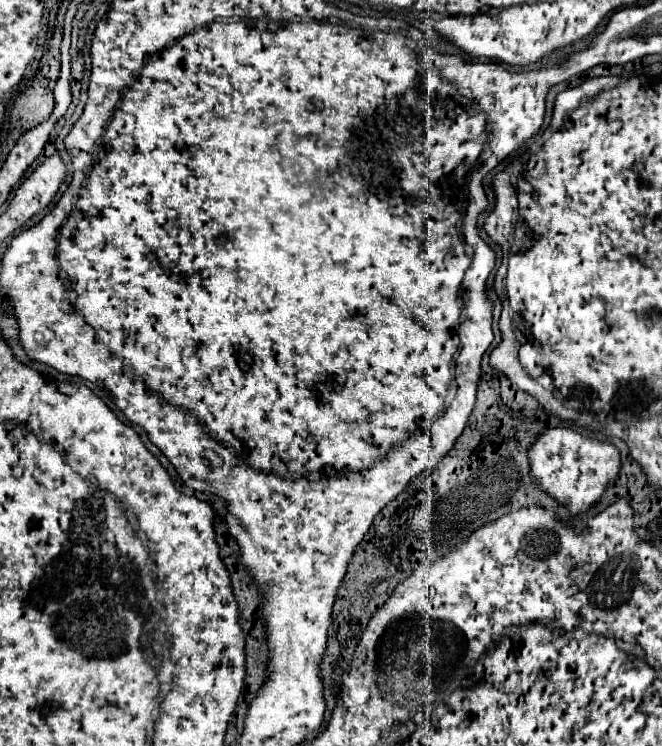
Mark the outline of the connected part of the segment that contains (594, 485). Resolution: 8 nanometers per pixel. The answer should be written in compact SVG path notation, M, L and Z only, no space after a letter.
M548 428L528 450L530 456L530 466L532 466L532 476L538 480L538 484L556 500L560 500L562 504L568 504L572 514L584 512L588 510L606 490L606 486L610 482L616 480L618 470L620 470L620 454L616 450L616 446L608 444L608 442L596 442L590 440L570 428Z

